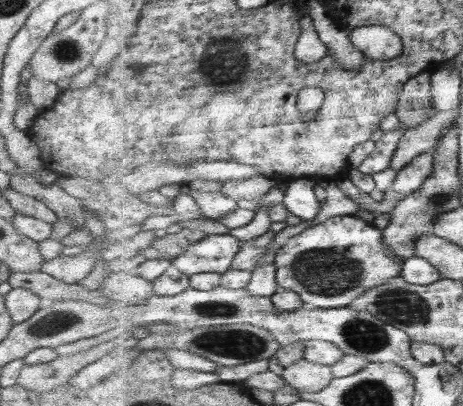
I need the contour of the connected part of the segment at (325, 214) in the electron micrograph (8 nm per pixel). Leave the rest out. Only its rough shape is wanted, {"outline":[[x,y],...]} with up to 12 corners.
{"outline":[[320,180],[329,188],[328,200],[314,226],[339,215],[360,211],[336,180]]}

